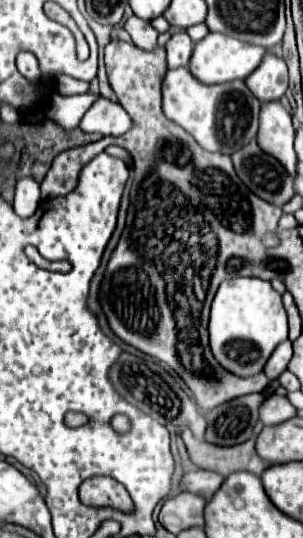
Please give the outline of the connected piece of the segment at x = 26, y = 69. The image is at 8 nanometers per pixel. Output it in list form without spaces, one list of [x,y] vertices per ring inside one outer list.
[[[20,52],[16,56],[16,66],[20,70],[22,76],[26,76],[28,80],[34,80],[40,76],[40,68],[38,68],[38,62],[36,62],[36,56],[32,52]]]

